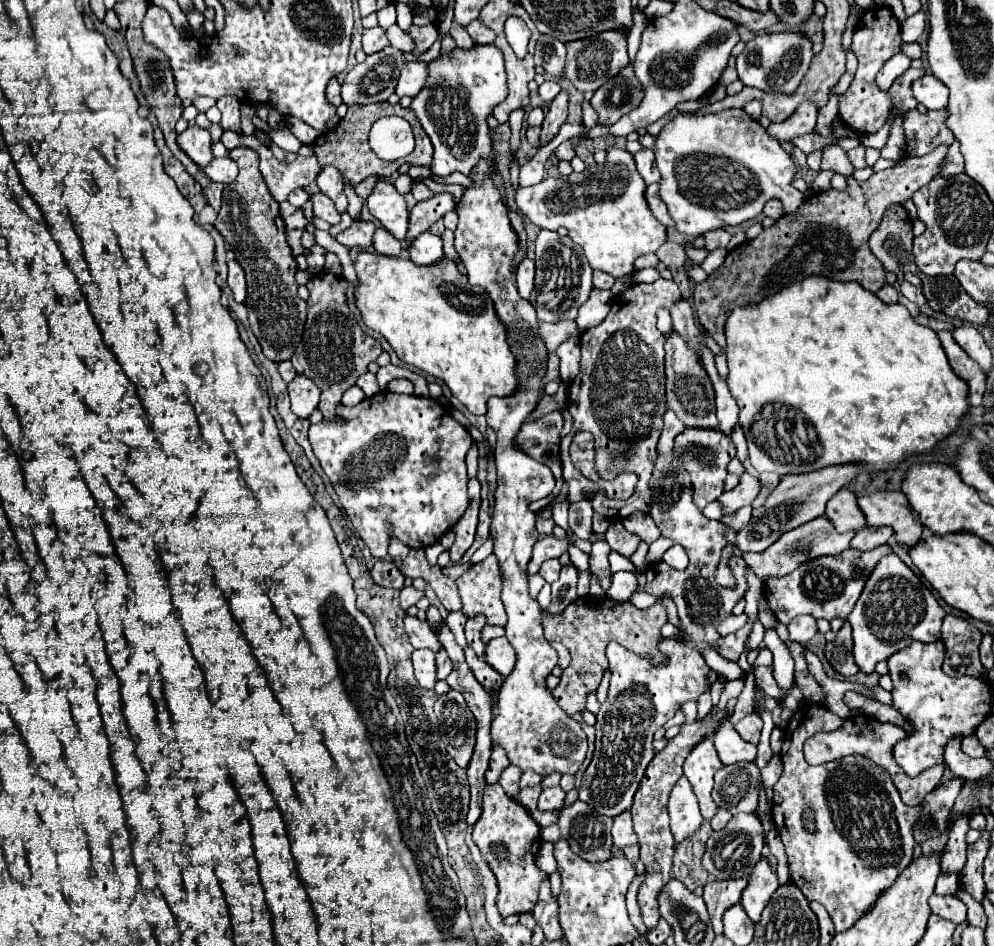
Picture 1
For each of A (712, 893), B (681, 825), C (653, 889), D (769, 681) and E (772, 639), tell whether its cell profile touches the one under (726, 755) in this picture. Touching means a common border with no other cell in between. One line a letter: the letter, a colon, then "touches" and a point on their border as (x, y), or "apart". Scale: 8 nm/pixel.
A: apart
B: apart
C: touches (718, 725)
D: apart
E: apart

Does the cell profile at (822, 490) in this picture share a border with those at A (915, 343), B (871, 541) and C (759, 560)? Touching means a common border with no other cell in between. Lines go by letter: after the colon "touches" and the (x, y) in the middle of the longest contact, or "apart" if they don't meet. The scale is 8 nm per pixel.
A: touches (844, 462)
B: apart
C: touches (781, 535)

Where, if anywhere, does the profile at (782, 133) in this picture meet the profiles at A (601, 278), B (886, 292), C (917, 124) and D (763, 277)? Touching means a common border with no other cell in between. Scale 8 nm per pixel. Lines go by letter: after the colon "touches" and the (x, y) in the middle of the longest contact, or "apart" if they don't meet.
A: apart
B: apart
C: apart
D: apart

